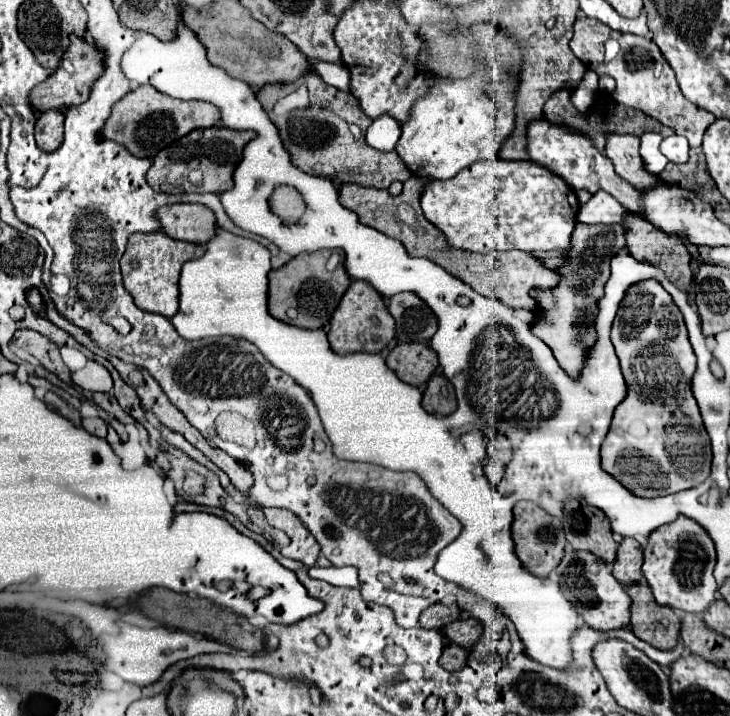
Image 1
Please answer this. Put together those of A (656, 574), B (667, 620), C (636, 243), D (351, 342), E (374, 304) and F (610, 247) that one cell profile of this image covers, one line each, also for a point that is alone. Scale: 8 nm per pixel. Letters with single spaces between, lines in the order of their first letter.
A
B
C
D E
F

